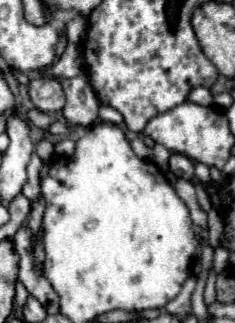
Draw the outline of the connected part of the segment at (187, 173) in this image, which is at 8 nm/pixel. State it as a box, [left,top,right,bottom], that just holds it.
[170,154,196,182]

